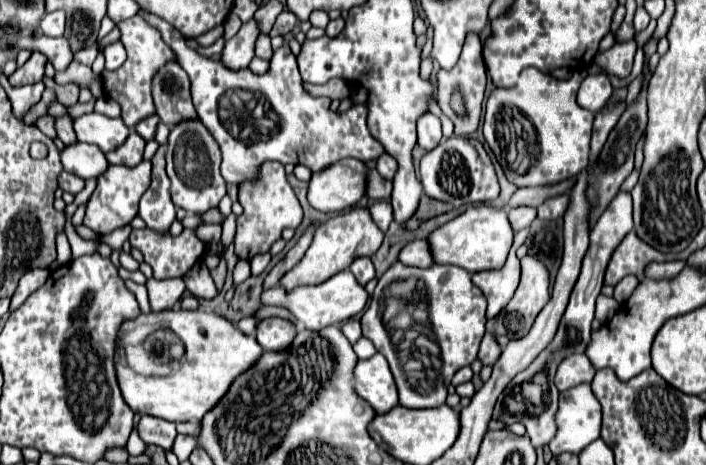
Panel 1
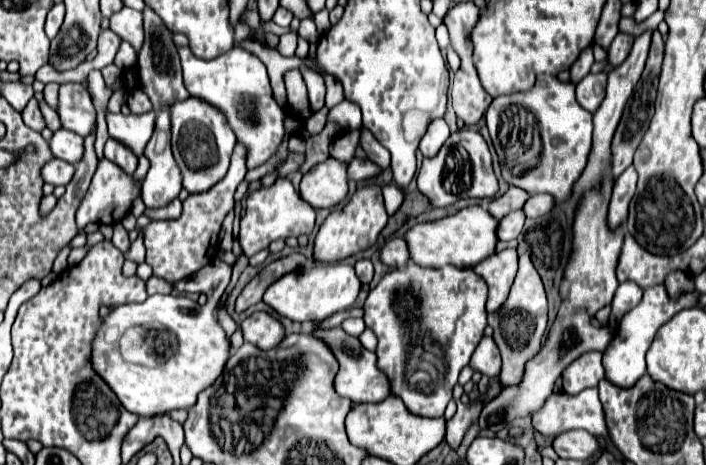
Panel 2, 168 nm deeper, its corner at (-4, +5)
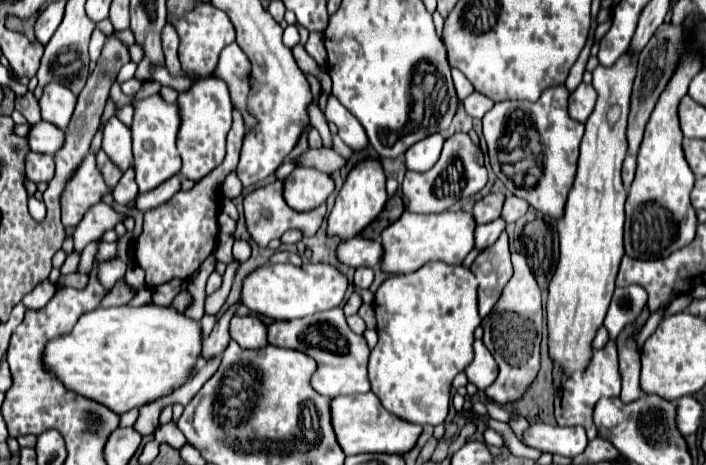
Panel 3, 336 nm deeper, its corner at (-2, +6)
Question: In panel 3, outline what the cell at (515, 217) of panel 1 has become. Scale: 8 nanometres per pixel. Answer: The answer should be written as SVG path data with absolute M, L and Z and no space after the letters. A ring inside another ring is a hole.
M493 220L491 224L477 226L475 228L475 248L483 250L483 248L491 246L499 238L499 232L503 232L503 230L505 230L503 220Z

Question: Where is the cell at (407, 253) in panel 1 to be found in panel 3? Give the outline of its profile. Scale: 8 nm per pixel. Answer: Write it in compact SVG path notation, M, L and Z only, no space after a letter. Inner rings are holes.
M355 236L349 240L341 240L335 250L335 256L341 264L353 266L353 268L359 268L359 266L377 268L379 260L383 256L383 250L377 240L367 240L367 238Z

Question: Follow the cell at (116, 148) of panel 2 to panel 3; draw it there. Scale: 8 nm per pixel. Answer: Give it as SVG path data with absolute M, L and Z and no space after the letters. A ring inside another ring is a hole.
M97 152L97 168L99 168L99 172L103 174L103 180L105 180L105 184L113 190L115 186L117 186L117 182L119 182L119 178L121 178L121 170L115 166L115 164L111 164L111 160L107 160L107 154L105 152Z

